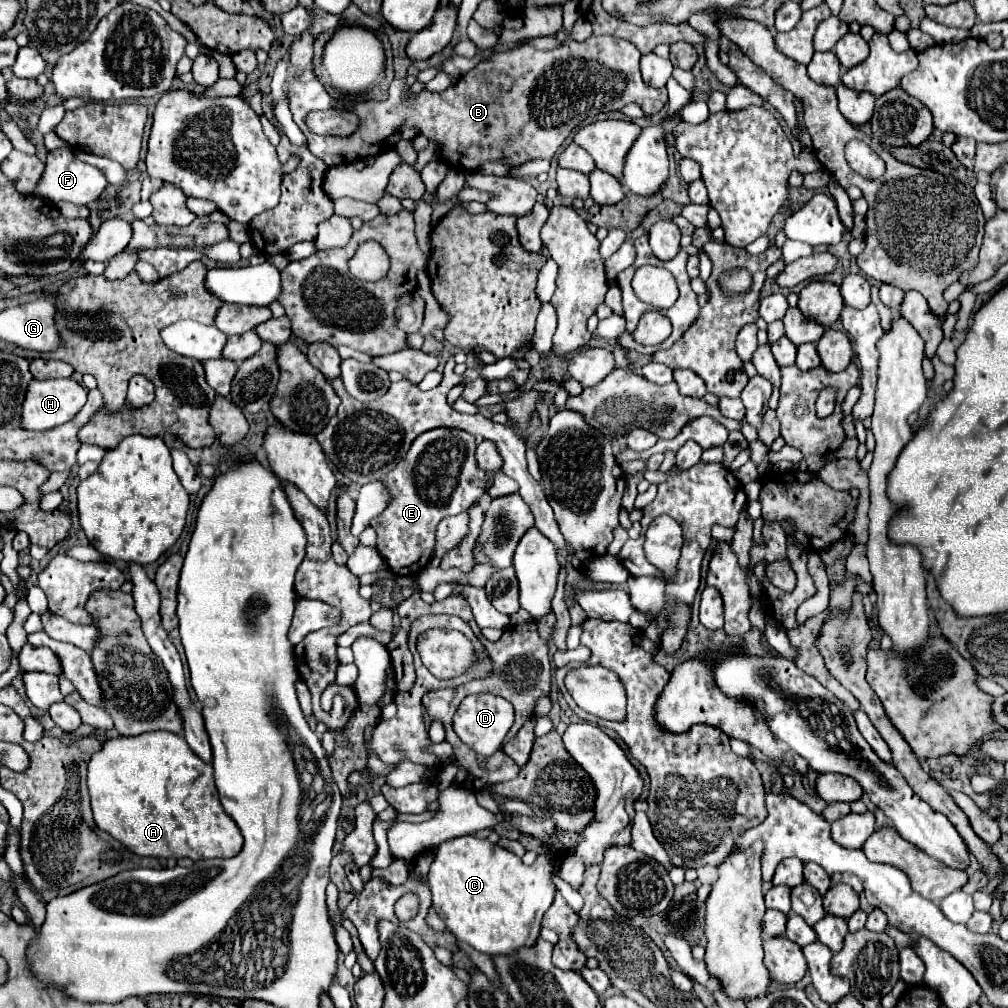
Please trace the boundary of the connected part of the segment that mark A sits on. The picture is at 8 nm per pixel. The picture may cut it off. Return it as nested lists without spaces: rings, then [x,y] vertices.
[[[156,731],[136,737],[108,739],[88,763],[88,789],[96,825],[140,857],[188,857],[200,861],[212,857],[234,857],[242,849],[242,833],[218,801],[212,765],[200,761],[182,735]]]

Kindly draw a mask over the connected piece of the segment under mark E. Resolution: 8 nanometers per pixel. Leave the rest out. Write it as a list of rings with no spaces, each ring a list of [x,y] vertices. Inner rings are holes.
[[[432,429],[416,437],[404,461],[400,461],[400,465],[396,465],[396,469],[388,473],[388,477],[384,479],[390,501],[384,513],[380,513],[372,521],[372,527],[378,533],[378,551],[384,557],[384,561],[388,563],[390,571],[394,571],[396,575],[408,575],[408,577],[418,575],[432,557],[436,525],[448,515],[466,511],[472,503],[476,503],[484,495],[488,473],[476,467],[474,451],[476,451],[476,443],[470,433],[460,431],[460,429]]]

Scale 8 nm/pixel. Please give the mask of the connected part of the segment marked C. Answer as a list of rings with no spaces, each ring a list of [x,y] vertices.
[[[464,835],[448,839],[434,851],[434,861],[428,873],[428,885],[432,891],[432,905],[452,935],[460,941],[472,945],[480,953],[488,955],[508,955],[520,947],[532,947],[540,935],[540,923],[544,913],[554,901],[556,887],[552,883],[554,855],[538,855],[534,865],[524,865],[514,853],[490,843],[488,839],[478,839],[474,835]]]

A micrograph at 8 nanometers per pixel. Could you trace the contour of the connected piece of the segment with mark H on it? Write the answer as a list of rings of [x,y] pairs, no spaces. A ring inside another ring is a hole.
[[[32,379],[26,391],[26,399],[22,403],[22,427],[28,431],[44,431],[62,425],[84,407],[86,395],[88,391],[74,379],[46,379],[46,381]]]

